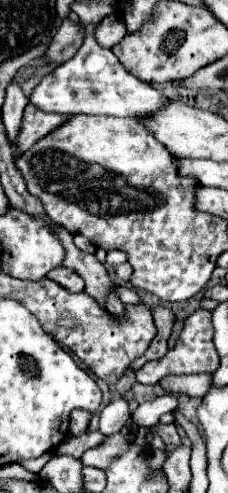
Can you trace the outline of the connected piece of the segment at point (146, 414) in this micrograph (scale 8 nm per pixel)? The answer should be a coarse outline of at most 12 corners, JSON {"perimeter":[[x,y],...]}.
{"perimeter":[[173,394],[157,396],[139,404],[133,422],[155,426],[159,416],[175,410]]}

